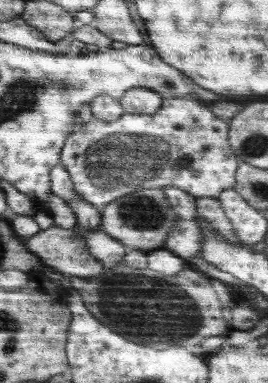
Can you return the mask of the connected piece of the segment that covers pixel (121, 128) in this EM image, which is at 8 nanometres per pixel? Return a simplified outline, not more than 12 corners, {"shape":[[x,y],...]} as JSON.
{"shape":[[196,95],[92,116],[62,146],[82,201],[234,187],[229,122]]}

